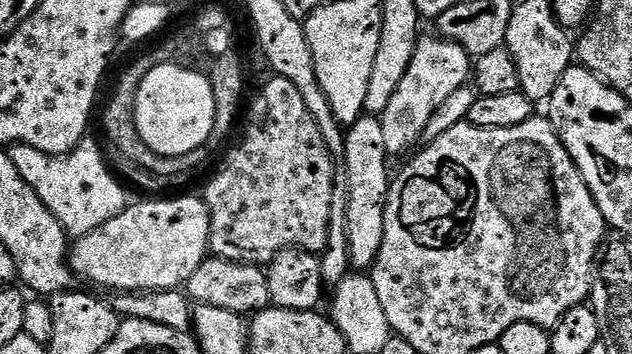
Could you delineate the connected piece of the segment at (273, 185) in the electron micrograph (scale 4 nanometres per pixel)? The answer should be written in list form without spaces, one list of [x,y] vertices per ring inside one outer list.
[[[273,76],[271,80],[248,113],[248,126],[244,129],[240,146],[229,151],[224,166],[202,190],[210,211],[209,250],[227,261],[261,267],[267,266],[283,249],[303,249],[305,253],[317,255],[324,252],[334,184],[334,158],[324,146],[324,140],[315,131],[304,133],[304,128],[309,128],[310,118],[302,103],[302,95],[298,95],[298,87],[285,77]]]

